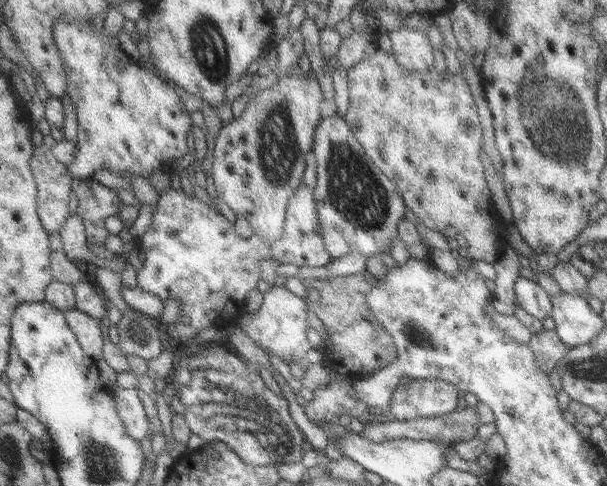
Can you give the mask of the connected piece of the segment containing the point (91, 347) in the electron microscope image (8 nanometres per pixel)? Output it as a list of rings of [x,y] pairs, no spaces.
[[[75,308],[64,310],[63,316],[85,355],[95,361],[100,359],[104,339],[99,322]]]

